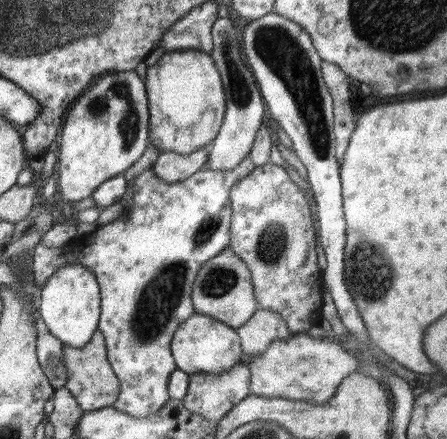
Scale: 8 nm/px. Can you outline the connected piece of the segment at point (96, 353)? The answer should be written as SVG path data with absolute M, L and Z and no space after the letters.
M97 330L92 338L79 348L64 345L64 364L67 368L68 380L64 385L83 412L112 406L118 398L120 383L107 357L106 343L101 330Z

